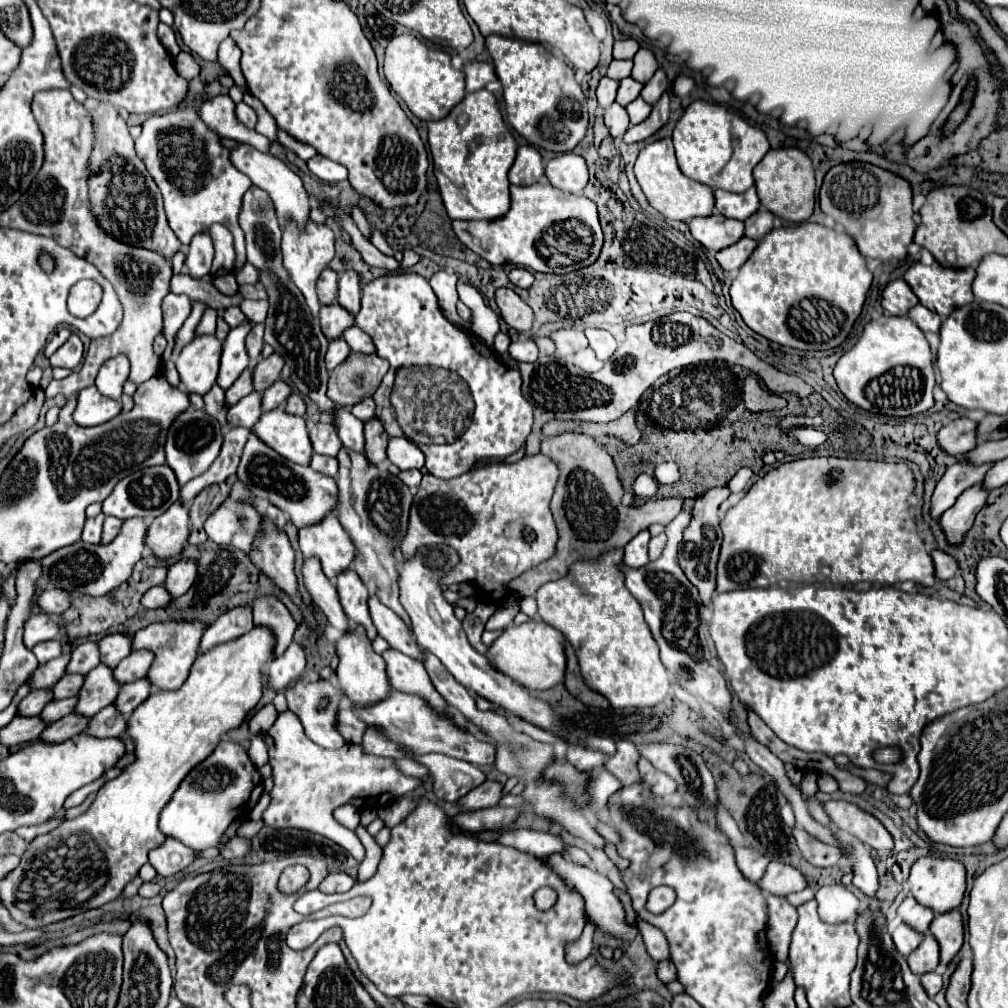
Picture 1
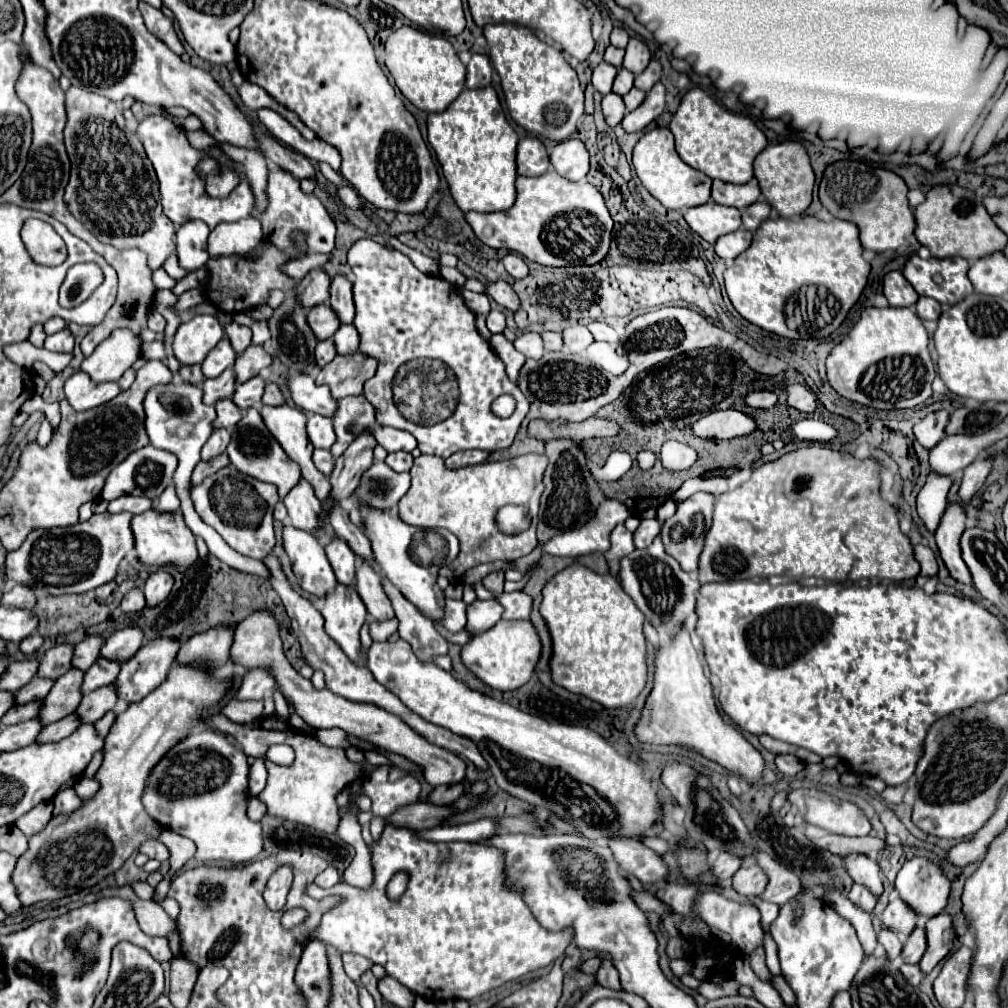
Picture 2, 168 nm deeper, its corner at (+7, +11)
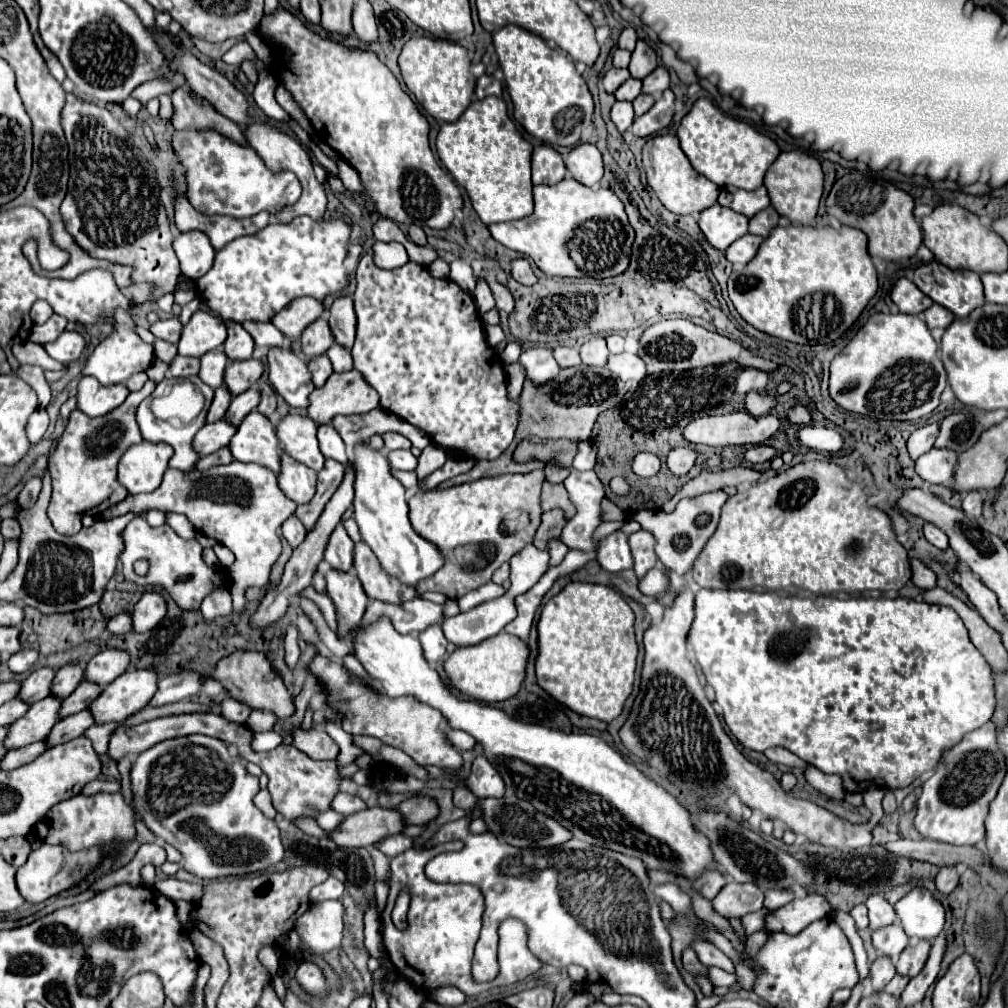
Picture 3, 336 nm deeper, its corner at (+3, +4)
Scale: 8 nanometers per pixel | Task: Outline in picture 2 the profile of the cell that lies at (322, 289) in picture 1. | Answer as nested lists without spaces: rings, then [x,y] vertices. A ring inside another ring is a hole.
[[[310,270],[302,282],[296,286],[296,294],[302,306],[312,308],[318,304],[324,304],[328,300],[328,286],[330,286],[330,276],[322,270]]]

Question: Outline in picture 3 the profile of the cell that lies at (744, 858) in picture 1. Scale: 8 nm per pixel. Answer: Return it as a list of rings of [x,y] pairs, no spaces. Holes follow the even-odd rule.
[[[708,871],[692,883],[692,889],[704,899],[714,899],[724,883],[726,883],[726,875],[722,871]]]

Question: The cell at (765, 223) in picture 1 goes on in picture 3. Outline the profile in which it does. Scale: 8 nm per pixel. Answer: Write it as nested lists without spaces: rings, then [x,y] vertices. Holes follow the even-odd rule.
[[[768,207],[760,213],[756,213],[752,219],[750,219],[750,233],[752,235],[760,235],[760,237],[768,237],[770,231],[778,225],[778,211],[774,207]]]

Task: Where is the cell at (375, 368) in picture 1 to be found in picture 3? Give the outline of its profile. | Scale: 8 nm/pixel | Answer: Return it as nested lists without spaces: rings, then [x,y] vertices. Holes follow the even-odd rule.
[[[358,371],[332,373],[324,387],[310,393],[308,417],[316,423],[330,423],[336,415],[368,413],[378,409],[378,393],[364,381]]]

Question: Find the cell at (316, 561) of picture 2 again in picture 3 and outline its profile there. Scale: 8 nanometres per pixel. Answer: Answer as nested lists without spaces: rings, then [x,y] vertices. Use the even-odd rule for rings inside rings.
[[[290,515],[284,523],[282,523],[282,531],[284,531],[284,537],[286,541],[292,545],[292,547],[298,547],[304,537],[306,537],[306,531],[304,531],[304,525],[300,523],[300,519],[296,515]]]

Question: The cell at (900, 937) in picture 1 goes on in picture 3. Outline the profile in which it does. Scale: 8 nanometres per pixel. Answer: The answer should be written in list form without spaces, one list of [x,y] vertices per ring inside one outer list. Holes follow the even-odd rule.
[[[880,957],[872,963],[870,967],[870,985],[872,985],[872,991],[882,991],[884,985],[896,975],[896,969],[894,969],[894,963],[888,959],[888,957]]]

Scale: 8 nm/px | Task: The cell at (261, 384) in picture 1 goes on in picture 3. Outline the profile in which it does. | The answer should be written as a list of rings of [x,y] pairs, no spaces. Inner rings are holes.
[[[256,359],[234,361],[226,367],[226,373],[224,373],[226,389],[230,391],[232,397],[236,397],[246,389],[250,389],[250,385],[254,385],[262,377],[262,373],[264,373],[264,365]]]

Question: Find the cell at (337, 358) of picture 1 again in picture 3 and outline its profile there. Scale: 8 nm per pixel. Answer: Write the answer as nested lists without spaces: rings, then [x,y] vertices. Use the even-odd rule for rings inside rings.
[[[320,355],[320,357],[314,357],[310,363],[308,363],[308,369],[312,373],[312,383],[314,387],[322,387],[326,383],[326,379],[332,375],[332,363],[326,355]]]

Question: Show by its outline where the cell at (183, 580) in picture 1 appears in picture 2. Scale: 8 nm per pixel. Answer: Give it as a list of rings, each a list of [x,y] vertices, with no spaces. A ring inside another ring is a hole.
[[[154,572],[150,574],[150,578],[144,584],[144,596],[146,596],[146,604],[148,606],[156,606],[160,604],[172,590],[174,586],[174,576],[168,572]]]

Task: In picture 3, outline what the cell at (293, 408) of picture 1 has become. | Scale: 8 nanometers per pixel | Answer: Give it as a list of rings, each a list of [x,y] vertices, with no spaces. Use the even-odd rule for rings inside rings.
[[[260,383],[260,403],[258,403],[258,411],[266,417],[270,417],[276,409],[276,393],[268,383]]]

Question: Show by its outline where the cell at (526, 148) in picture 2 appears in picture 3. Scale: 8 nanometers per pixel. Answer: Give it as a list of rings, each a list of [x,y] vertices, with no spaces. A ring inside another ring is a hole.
[[[536,145],[532,153],[532,181],[534,185],[554,185],[568,173],[562,155],[550,145]]]

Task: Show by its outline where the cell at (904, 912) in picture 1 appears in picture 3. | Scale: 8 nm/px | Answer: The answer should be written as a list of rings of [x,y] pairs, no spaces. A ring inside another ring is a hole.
[[[894,923],[890,927],[874,931],[872,933],[872,945],[878,953],[892,957],[892,961],[896,961],[898,955],[902,953],[902,949],[908,945],[908,937],[906,937],[904,929],[900,927],[900,923]]]

